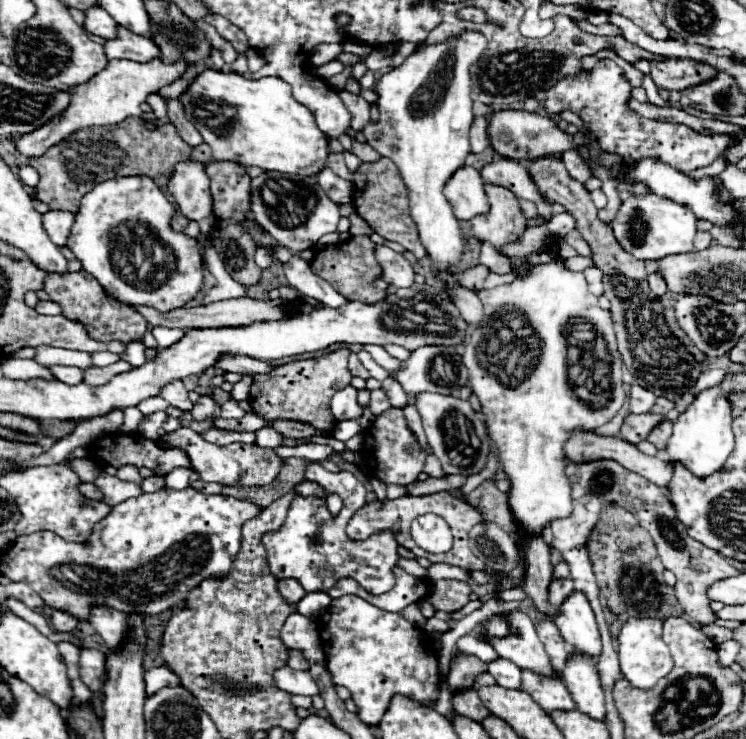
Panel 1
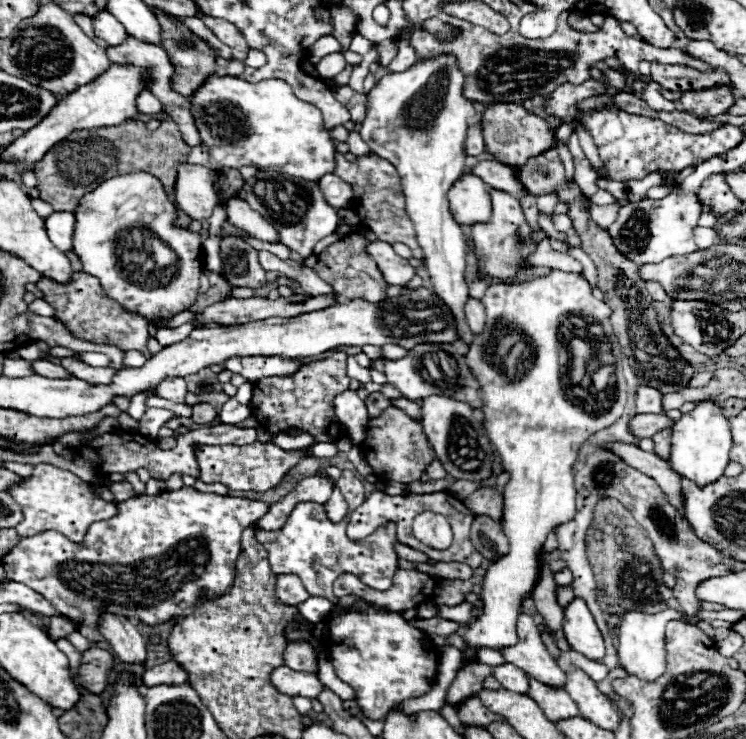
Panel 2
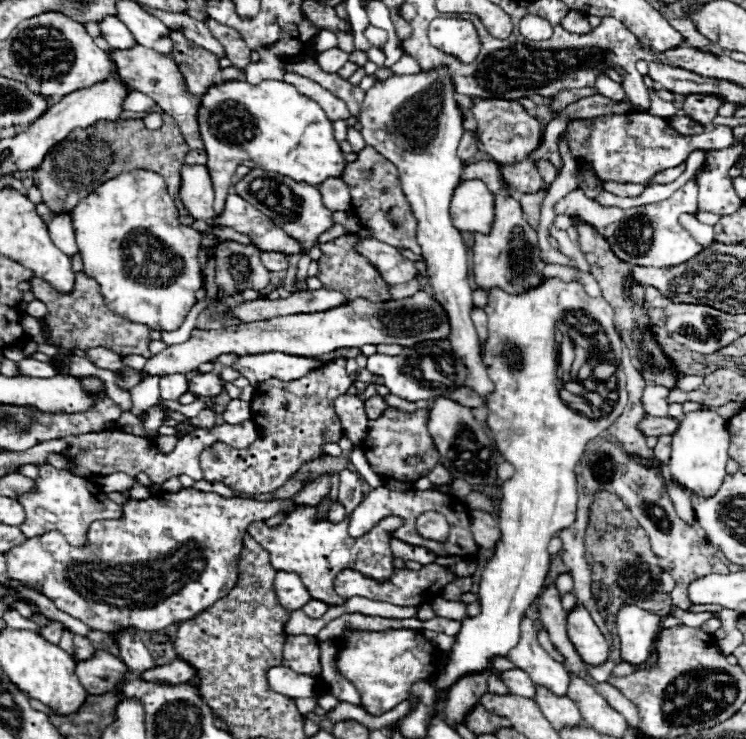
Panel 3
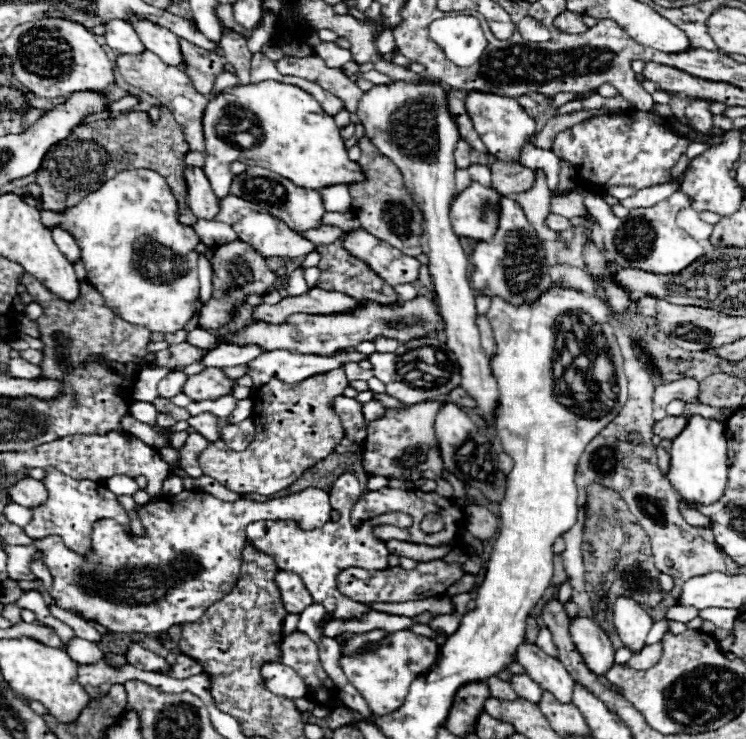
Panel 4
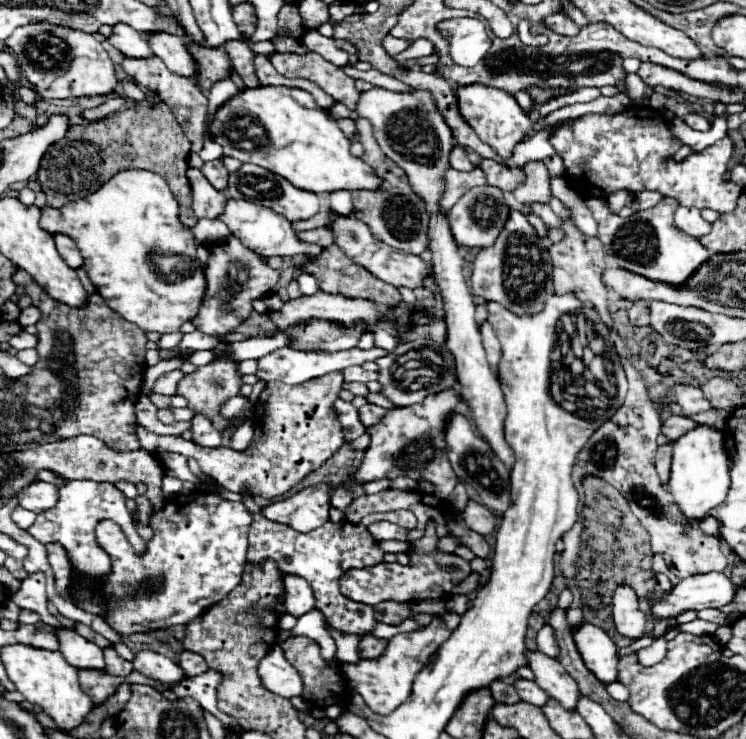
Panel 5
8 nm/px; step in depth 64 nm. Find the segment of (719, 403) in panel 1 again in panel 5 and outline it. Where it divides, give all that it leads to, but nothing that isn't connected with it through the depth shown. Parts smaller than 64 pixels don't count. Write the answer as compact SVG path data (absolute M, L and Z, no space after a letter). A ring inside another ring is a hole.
M700 426L674 442L668 490L672 492L678 510L688 522L698 522L706 518L716 504L724 502L728 488L730 488L728 452L722 434L718 434L712 426Z

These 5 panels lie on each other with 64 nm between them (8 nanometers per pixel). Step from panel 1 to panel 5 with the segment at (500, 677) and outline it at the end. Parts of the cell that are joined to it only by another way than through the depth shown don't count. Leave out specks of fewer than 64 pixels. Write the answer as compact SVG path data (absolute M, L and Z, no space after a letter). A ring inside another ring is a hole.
M522 678L522 680L518 680L518 682L514 684L514 688L516 688L516 692L518 692L518 696L520 696L522 702L534 704L534 706L538 706L538 708L546 706L546 702L548 702L548 694L542 692L542 688L538 688L538 684L532 682L532 680L524 680L524 678Z

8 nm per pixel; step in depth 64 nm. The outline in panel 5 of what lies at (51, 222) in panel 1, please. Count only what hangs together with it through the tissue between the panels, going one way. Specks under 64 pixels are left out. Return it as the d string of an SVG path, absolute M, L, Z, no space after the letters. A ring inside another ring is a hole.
M56 234L56 236L54 236L54 242L56 242L56 248L58 248L60 256L66 260L66 264L70 264L70 268L78 270L78 268L84 264L82 254L80 254L78 246L74 244L74 240L70 240L68 236L60 236L60 234Z

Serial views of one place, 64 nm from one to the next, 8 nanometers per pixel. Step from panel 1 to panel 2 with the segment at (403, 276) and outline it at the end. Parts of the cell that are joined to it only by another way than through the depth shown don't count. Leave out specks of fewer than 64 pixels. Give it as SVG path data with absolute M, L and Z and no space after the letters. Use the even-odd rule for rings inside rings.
M380 240L368 242L366 252L378 264L384 280L392 286L404 286L416 274L416 270L410 266L410 262L406 258L400 258L388 242L380 242Z

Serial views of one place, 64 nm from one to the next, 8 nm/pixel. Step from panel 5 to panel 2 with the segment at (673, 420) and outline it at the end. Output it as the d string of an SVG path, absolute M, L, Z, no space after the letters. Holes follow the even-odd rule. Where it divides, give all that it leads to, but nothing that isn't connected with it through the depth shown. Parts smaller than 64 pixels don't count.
M658 414L658 416L636 416L630 422L630 432L636 438L652 438L656 432L660 432L662 428L672 428L674 422L666 416L666 414Z

